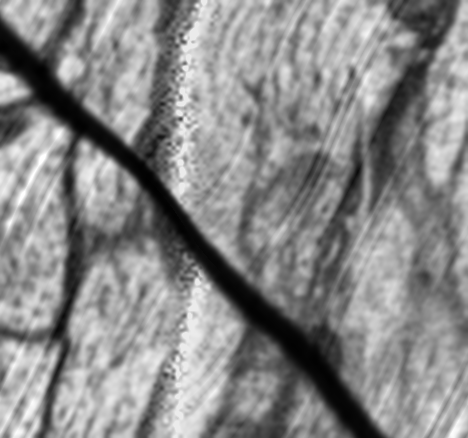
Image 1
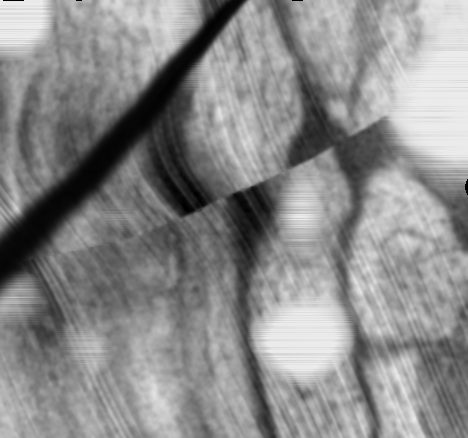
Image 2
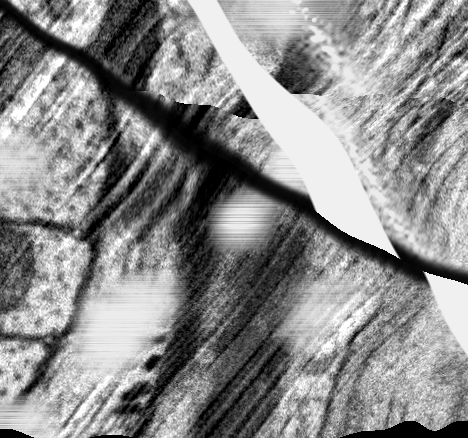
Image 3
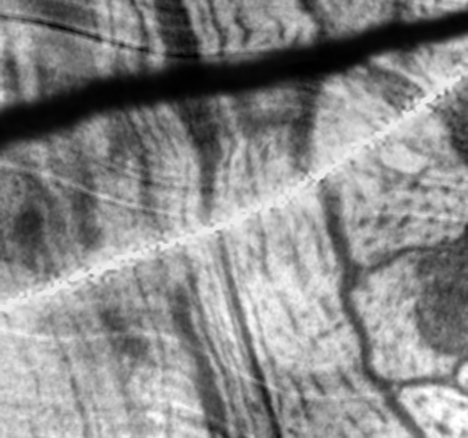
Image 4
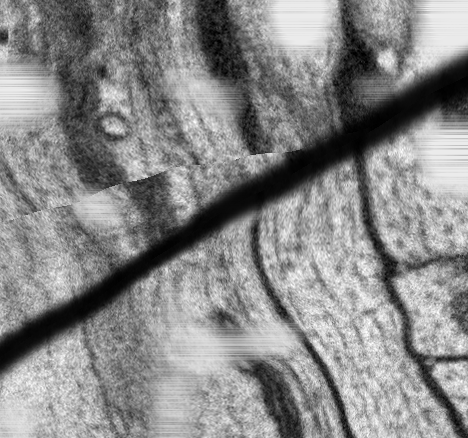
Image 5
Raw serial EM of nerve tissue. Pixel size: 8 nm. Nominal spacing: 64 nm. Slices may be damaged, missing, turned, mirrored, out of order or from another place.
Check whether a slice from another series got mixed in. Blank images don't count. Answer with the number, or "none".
none

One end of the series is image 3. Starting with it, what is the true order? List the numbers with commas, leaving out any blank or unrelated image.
3, 1, 2, 4, 5

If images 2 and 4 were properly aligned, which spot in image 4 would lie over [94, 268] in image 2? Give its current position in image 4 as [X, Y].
[76, 215]

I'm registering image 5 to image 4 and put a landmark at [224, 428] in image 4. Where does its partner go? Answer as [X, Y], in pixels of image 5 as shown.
[298, 432]

